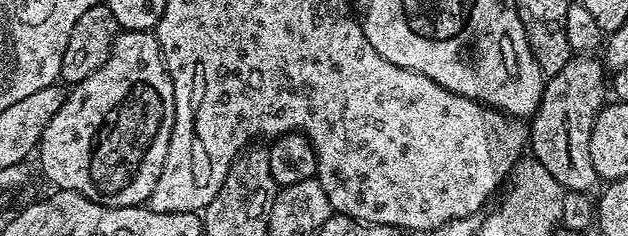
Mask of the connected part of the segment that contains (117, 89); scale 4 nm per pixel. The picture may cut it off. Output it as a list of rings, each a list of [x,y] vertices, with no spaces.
[[[125,30],[117,34],[106,64],[102,64],[102,68],[98,68],[98,72],[86,76],[86,80],[75,83],[67,91],[62,108],[58,108],[58,112],[50,120],[50,124],[46,124],[44,135],[41,136],[38,147],[40,170],[53,182],[53,187],[56,190],[73,190],[103,206],[138,206],[147,203],[154,192],[154,184],[158,184],[158,180],[162,176],[162,168],[166,164],[166,152],[170,148],[175,111],[174,84],[168,74],[168,69],[164,63],[164,54],[160,51],[155,33],[147,30]]]

